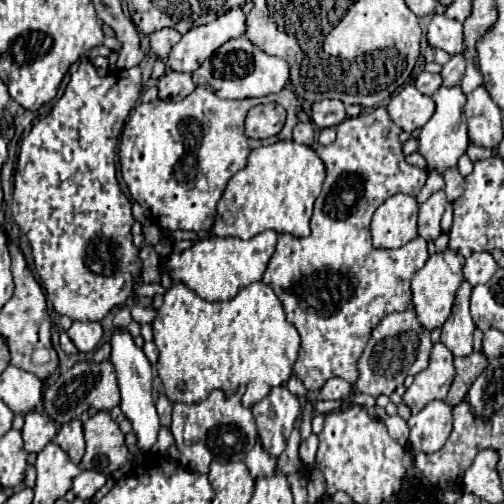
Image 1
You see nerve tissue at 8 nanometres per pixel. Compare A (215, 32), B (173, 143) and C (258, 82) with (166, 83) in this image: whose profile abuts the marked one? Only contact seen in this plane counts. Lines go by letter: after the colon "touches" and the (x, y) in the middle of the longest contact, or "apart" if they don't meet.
A: touches (178, 71)
B: touches (180, 100)
C: touches (192, 80)

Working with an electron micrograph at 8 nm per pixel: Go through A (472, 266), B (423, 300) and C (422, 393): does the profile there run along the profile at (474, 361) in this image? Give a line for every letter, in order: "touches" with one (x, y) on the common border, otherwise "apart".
A: apart
B: apart
C: touches (453, 379)

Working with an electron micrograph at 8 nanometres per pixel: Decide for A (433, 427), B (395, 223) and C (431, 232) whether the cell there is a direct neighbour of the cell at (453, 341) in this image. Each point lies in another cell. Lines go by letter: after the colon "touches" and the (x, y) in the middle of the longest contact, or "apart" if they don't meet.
A: apart
B: apart
C: apart

